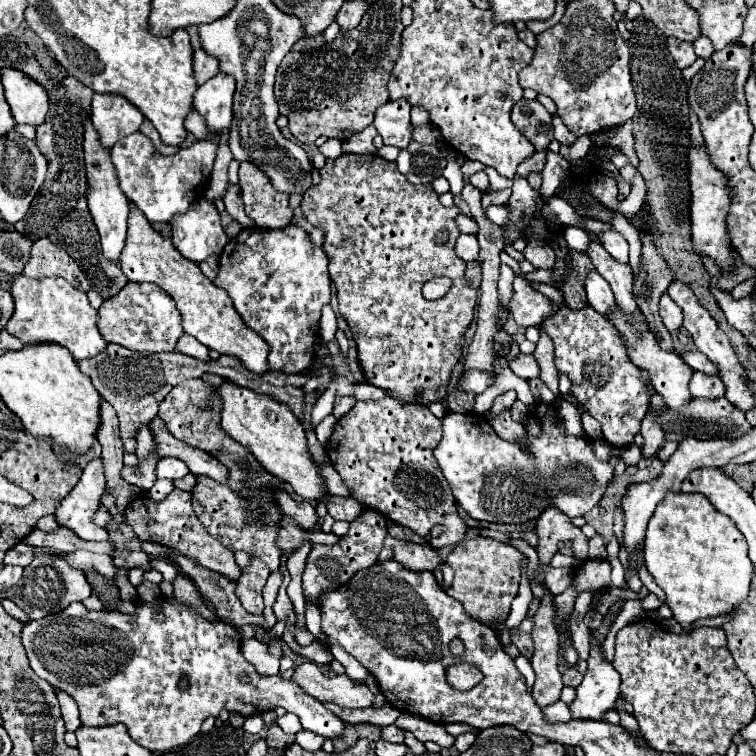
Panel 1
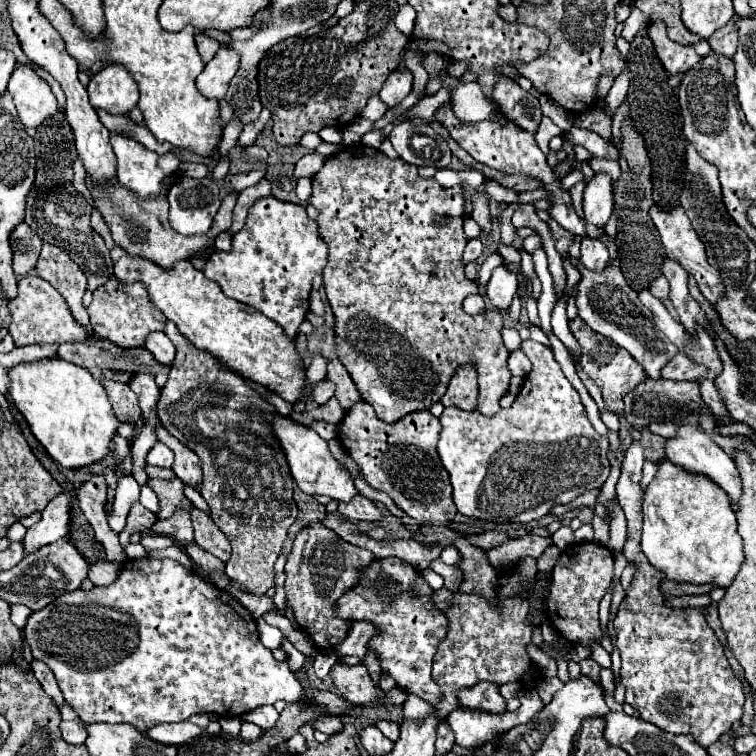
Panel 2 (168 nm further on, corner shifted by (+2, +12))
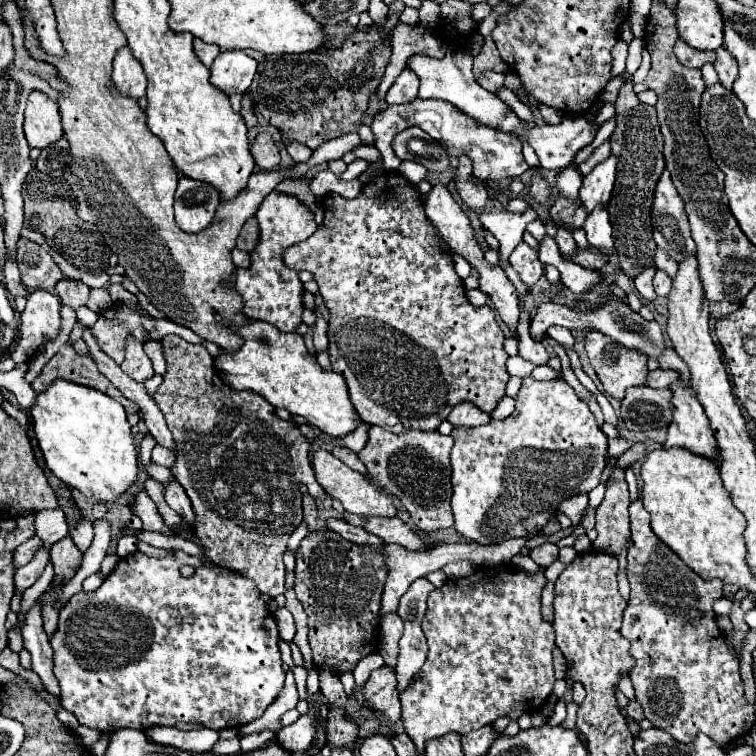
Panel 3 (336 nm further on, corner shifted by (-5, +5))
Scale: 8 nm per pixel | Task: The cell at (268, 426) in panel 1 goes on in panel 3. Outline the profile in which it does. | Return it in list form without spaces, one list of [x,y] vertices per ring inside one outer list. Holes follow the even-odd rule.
[[[318,449],[314,451],[314,461],[312,461],[312,469],[316,475],[316,481],[320,483],[320,487],[332,497],[338,499],[346,511],[362,515],[362,517],[372,517],[372,515],[384,515],[384,517],[394,517],[396,515],[396,507],[392,503],[392,497],[382,491],[380,487],[372,485],[372,481],[368,477],[364,477],[362,473],[350,469],[348,465],[344,465],[338,457],[334,457],[330,451]]]

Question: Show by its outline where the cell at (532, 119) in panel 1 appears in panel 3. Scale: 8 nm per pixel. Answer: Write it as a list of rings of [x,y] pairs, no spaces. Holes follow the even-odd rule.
[[[484,71],[482,77],[478,79],[478,83],[480,83],[484,89],[488,89],[488,91],[498,93],[498,91],[502,89],[502,85],[504,85],[504,75],[502,75],[502,73],[496,73],[496,71]]]

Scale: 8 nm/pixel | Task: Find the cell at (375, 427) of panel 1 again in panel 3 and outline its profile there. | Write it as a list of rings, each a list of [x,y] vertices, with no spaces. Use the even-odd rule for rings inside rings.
[[[370,427],[366,447],[358,453],[360,461],[366,465],[370,479],[382,485],[388,495],[400,499],[410,513],[412,521],[422,531],[438,531],[454,525],[454,515],[450,507],[452,499],[452,467],[450,467],[452,437],[438,431],[406,431],[394,435],[382,427]]]

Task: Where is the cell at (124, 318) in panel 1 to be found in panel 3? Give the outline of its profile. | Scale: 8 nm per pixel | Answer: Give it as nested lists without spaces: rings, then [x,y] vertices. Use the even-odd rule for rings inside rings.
[[[112,305],[100,313],[92,329],[102,351],[120,365],[128,337],[134,337],[140,343],[150,339],[144,321],[154,321],[154,317],[142,309],[142,305]]]

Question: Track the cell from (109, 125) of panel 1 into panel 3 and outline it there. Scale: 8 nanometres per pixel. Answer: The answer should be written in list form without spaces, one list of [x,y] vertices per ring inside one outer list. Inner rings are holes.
[[[124,47],[114,57],[114,71],[112,71],[114,89],[120,95],[140,99],[146,93],[146,75],[142,65],[130,55],[130,49]]]

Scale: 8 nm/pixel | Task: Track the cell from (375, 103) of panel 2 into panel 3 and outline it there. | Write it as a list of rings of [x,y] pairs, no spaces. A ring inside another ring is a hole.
[[[398,23],[398,27],[392,31],[394,37],[394,51],[392,51],[392,61],[386,67],[386,73],[382,77],[382,83],[376,91],[376,97],[384,101],[386,91],[392,87],[394,79],[406,69],[406,61],[410,55],[424,53],[436,59],[442,59],[446,55],[446,45],[438,37],[430,33],[428,27],[410,27],[406,23]]]

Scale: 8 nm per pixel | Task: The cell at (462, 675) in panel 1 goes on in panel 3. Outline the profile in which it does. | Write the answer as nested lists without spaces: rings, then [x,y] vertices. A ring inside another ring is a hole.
[[[480,567],[474,575],[448,579],[428,597],[428,611],[422,631],[428,639],[428,657],[418,679],[400,695],[402,723],[414,741],[418,755],[424,753],[430,739],[458,731],[470,733],[474,727],[494,723],[500,715],[518,719],[522,711],[538,711],[554,687],[552,647],[554,629],[540,615],[540,593],[546,585],[544,571],[528,575],[524,571],[508,571],[510,567]]]

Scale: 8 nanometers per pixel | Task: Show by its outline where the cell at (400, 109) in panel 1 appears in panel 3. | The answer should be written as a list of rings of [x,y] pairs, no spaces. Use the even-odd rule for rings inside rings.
[[[404,69],[400,73],[400,77],[394,81],[394,85],[390,87],[388,95],[386,95],[386,103],[388,105],[396,105],[396,103],[410,103],[418,97],[418,77],[414,75],[414,71]]]

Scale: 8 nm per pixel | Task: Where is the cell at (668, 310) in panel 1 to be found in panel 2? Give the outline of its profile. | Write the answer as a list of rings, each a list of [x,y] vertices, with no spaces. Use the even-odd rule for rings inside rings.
[[[657,276],[651,284],[649,284],[649,290],[655,298],[659,300],[665,300],[669,296],[669,282],[663,278],[663,276]]]

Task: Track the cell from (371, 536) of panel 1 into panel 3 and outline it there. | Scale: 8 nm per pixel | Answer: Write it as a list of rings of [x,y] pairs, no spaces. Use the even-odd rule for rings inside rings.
[[[334,531],[308,533],[296,553],[294,573],[294,591],[308,615],[308,641],[316,669],[352,671],[362,657],[378,649],[380,595],[386,581],[386,565],[378,547],[350,543]]]

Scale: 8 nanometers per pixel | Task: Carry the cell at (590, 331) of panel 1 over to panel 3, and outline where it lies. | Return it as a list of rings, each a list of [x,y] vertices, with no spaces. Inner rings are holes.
[[[590,331],[586,335],[586,353],[590,357],[590,363],[606,391],[606,395],[610,395],[616,401],[622,401],[622,395],[626,393],[628,387],[636,387],[636,385],[646,385],[646,375],[648,375],[648,367],[646,367],[646,355],[642,355],[640,351],[634,349],[626,349],[624,345],[616,343],[614,339]]]

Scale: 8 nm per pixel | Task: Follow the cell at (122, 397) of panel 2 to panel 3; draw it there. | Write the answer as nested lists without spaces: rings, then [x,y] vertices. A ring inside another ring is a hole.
[[[62,345],[60,351],[44,365],[42,373],[32,381],[32,389],[36,393],[44,391],[54,379],[68,379],[68,381],[74,381],[74,383],[80,383],[80,385],[86,385],[86,387],[94,387],[98,391],[104,391],[108,397],[116,399],[118,403],[122,403],[122,407],[126,409],[126,413],[140,413],[138,411],[138,405],[128,401],[96,367],[94,359],[90,355],[78,355],[74,351],[72,345]]]

